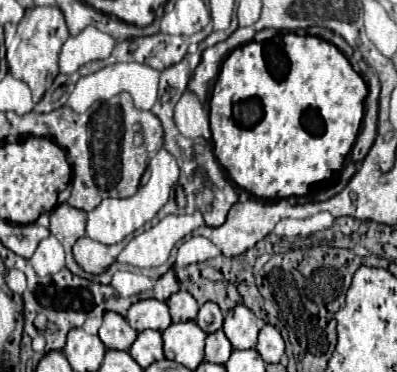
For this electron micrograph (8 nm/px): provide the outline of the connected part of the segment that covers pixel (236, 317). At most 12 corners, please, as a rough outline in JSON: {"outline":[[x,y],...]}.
{"outline":[[231,308],[223,332],[237,350],[255,348],[259,318]]}

